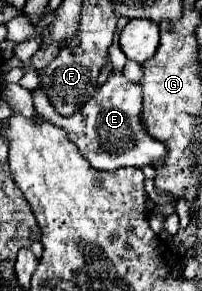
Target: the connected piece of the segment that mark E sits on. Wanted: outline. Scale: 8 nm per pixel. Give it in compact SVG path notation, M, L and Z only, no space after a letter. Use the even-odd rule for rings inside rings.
M114 72L104 86L98 88L98 92L72 116L58 116L58 112L48 102L48 96L42 90L32 90L36 114L40 114L46 122L54 126L62 126L68 138L76 144L76 148L86 156L86 160L96 170L118 170L124 166L140 168L144 164L152 164L158 158L166 156L166 146L158 140L152 140L142 122L140 122L140 110L142 110L142 88L128 78L124 78L120 72Z

